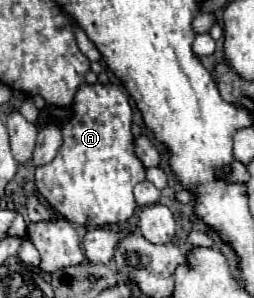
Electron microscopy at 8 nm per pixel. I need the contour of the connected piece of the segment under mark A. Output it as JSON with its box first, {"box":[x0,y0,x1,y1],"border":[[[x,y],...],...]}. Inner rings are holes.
{"box":[36,84,146,228],"border":[[[84,84],[74,96],[74,116],[62,128],[64,144],[56,158],[50,164],[36,168],[36,190],[70,222],[86,228],[100,228],[106,224],[122,224],[126,222],[134,210],[134,184],[146,178],[144,166],[134,152],[134,138],[130,132],[132,126],[132,108],[128,96],[116,84]]]}

